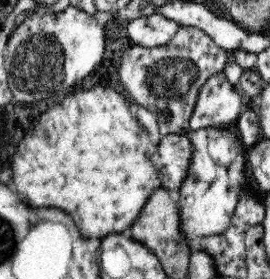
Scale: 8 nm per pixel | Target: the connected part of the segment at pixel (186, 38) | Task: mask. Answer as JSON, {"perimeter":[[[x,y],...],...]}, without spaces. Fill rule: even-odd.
{"perimeter":[[[181,26],[165,45],[143,47],[132,43],[124,49],[119,77],[135,103],[155,112],[161,136],[181,134],[189,130],[189,119],[197,101],[197,93],[211,74],[224,72],[230,55],[201,29]]]}

